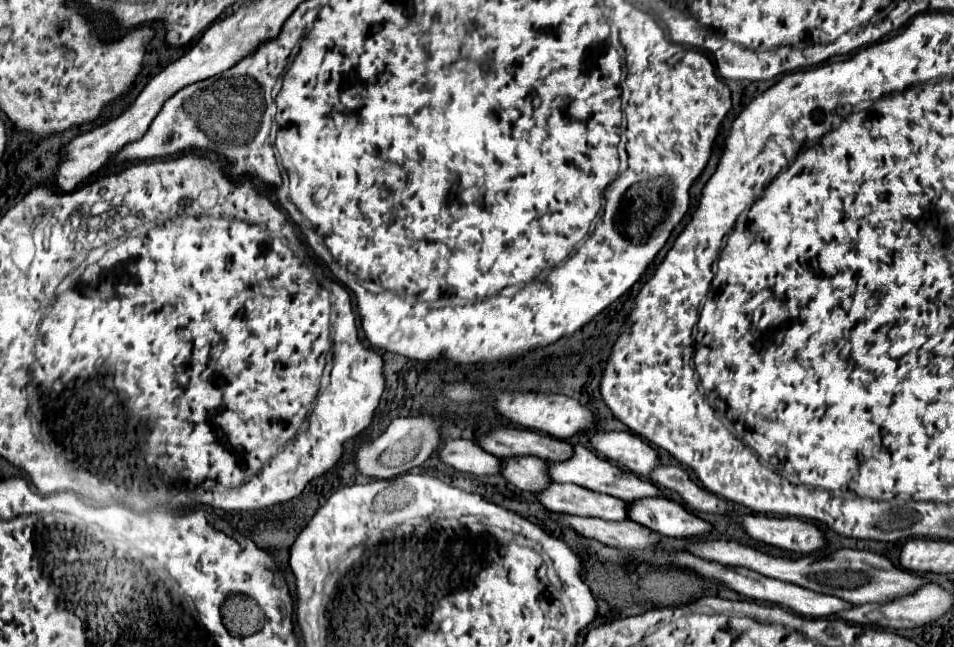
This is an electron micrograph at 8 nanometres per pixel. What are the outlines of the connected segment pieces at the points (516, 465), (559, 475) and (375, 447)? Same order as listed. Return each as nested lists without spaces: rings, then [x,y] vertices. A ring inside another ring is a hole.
[[[508,456],[500,460],[500,474],[520,490],[538,492],[538,488],[544,488],[550,482],[546,476],[548,464],[538,456]]]
[[[574,444],[572,446],[572,456],[562,460],[562,462],[548,462],[550,468],[548,468],[548,476],[554,480],[554,482],[570,482],[570,484],[578,484],[582,488],[588,488],[588,490],[594,490],[594,492],[600,492],[600,494],[610,494],[610,496],[616,496],[620,500],[638,500],[638,498],[644,498],[644,496],[662,496],[662,492],[650,484],[648,480],[642,480],[640,476],[634,476],[632,472],[626,472],[626,468],[620,468],[616,464],[612,464],[610,460],[602,458],[602,456],[596,456],[594,452],[590,452],[588,448],[580,446],[580,444]]]
[[[428,416],[418,418],[396,418],[392,424],[376,438],[360,442],[354,448],[354,464],[360,474],[368,478],[396,478],[404,472],[408,472],[414,466],[420,466],[436,448],[440,446],[438,440],[438,426]]]

